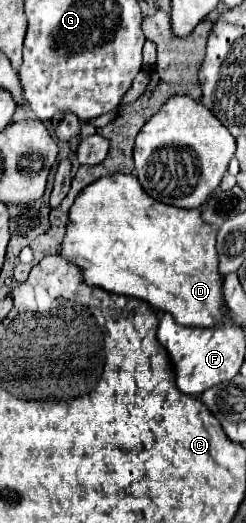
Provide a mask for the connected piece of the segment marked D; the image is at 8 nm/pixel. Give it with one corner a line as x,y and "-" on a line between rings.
114,173
114,175
106,175
102,179
96,179
94,183
86,185
86,189
80,191
78,199
74,201
74,205
70,207
70,213
68,213
68,221
66,221
66,235
60,243
60,257
64,257
66,261
74,263
80,271
82,271
82,277
88,285
96,285
96,287
102,287
110,293
116,293
116,295
128,295
128,297
136,297
136,299
142,299
146,303
150,303
154,309
160,309
160,311
168,311
172,313
174,321
180,323
180,325
188,325
188,327
212,327
218,319
224,317
224,313
228,313
228,309
224,307
222,303
222,275
218,273
218,255
216,255
216,231
202,221
200,217
200,209
178,209
178,207
172,207
172,205
166,205
166,203
158,203
156,199
152,199
138,183
136,175
124,175
124,173

